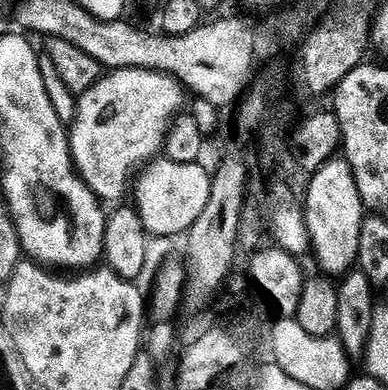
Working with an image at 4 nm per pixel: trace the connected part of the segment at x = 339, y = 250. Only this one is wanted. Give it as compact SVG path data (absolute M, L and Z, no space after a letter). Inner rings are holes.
M337 157L321 171L311 176L312 184L306 191L304 220L308 225L310 251L316 254L316 263L328 277L344 277L357 266L358 247L362 241L362 225L366 208L358 193L352 166L344 157Z

